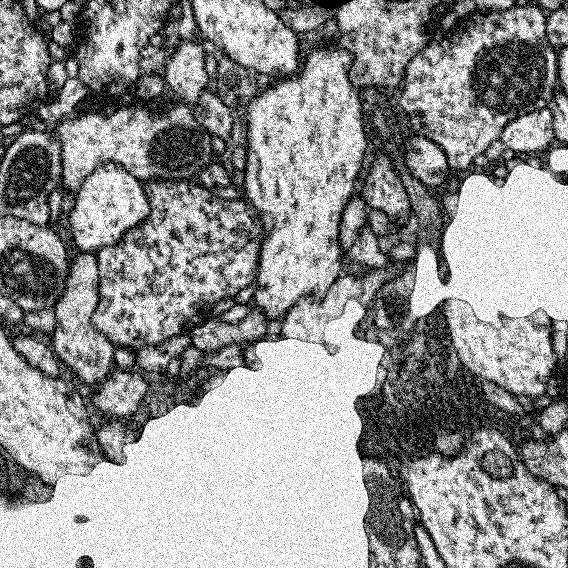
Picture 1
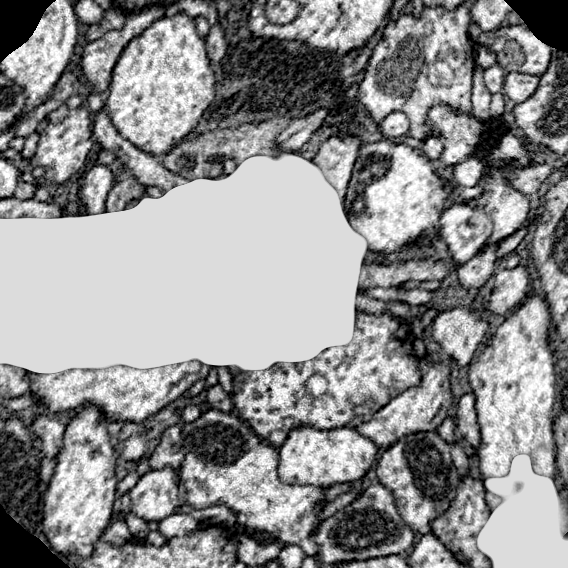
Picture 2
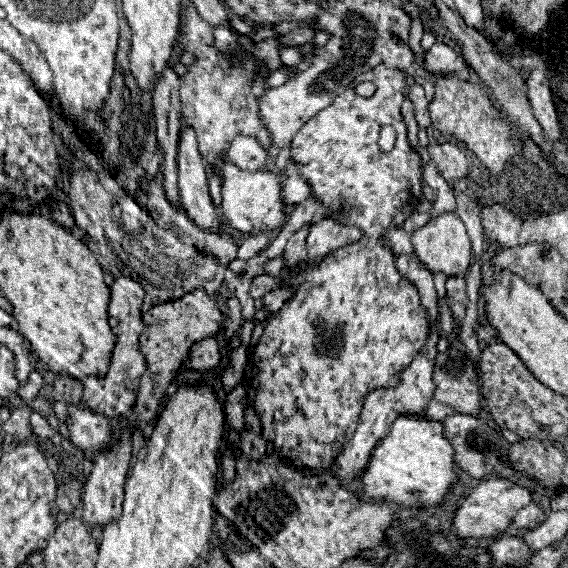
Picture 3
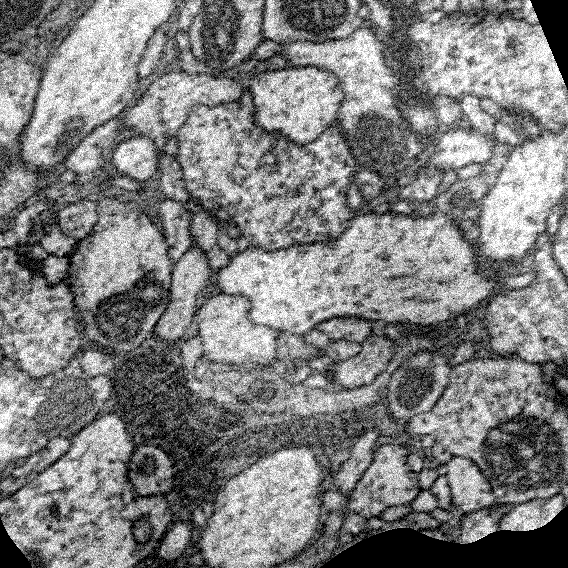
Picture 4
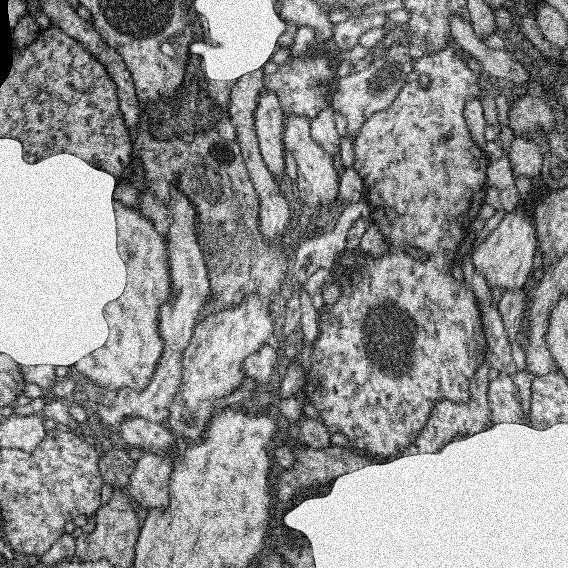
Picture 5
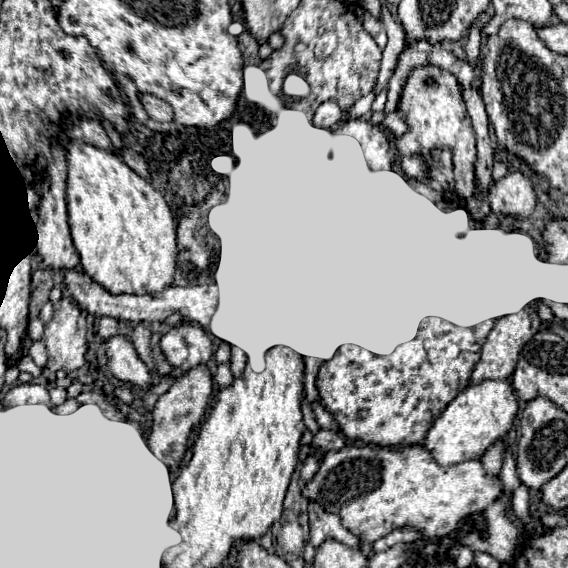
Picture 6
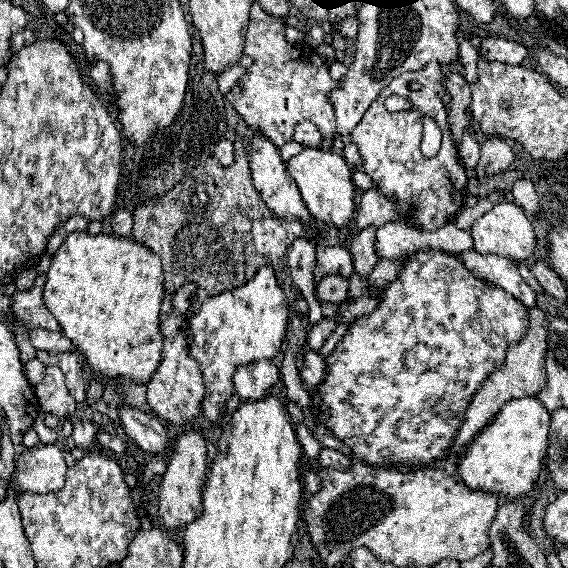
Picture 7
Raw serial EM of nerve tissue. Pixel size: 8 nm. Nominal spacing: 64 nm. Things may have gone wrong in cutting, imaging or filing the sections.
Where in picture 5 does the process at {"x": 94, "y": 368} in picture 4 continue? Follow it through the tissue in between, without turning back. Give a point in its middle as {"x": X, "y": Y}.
{"x": 322, "y": 128}

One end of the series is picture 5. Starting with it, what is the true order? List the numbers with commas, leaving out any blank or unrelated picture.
5, 3, 7, 6, 2, 1, 4

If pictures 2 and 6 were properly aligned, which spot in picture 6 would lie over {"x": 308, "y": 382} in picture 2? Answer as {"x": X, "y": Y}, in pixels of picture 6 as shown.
{"x": 406, "y": 375}

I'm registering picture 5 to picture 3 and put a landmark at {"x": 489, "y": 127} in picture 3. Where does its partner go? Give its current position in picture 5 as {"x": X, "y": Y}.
{"x": 563, "y": 132}

